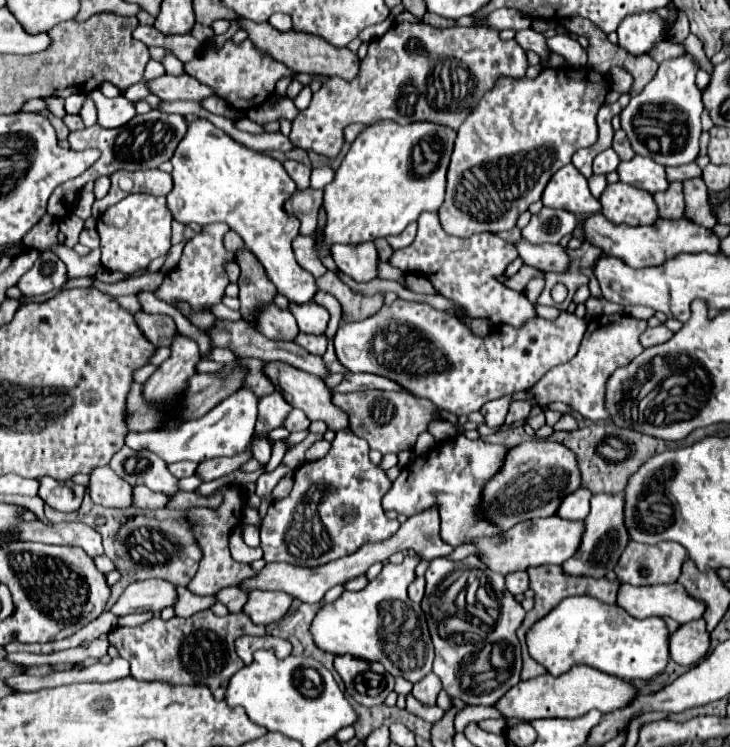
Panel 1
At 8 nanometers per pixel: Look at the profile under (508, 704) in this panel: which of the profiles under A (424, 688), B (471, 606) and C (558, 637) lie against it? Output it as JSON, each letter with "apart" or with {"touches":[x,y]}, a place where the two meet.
{"A":"apart","B":{"touches":[506,691]},"C":{"touches":[589,667]}}

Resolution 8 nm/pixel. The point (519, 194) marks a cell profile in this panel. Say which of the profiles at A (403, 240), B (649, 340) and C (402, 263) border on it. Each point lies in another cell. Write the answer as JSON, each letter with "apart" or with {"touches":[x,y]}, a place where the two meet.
{"A":"apart","B":"apart","C":{"touches":[458,235]}}

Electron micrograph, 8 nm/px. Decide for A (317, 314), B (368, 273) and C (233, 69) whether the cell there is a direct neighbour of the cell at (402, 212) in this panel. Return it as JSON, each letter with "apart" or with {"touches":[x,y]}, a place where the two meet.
{"A":"apart","B":{"touches":[349,244]},"C":"apart"}

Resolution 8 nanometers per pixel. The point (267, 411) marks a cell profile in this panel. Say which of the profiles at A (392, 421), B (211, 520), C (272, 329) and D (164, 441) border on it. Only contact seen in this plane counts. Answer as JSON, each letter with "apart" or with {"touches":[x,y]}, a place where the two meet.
{"A":"apart","B":"apart","C":"apart","D":{"touches":[256,414]}}

